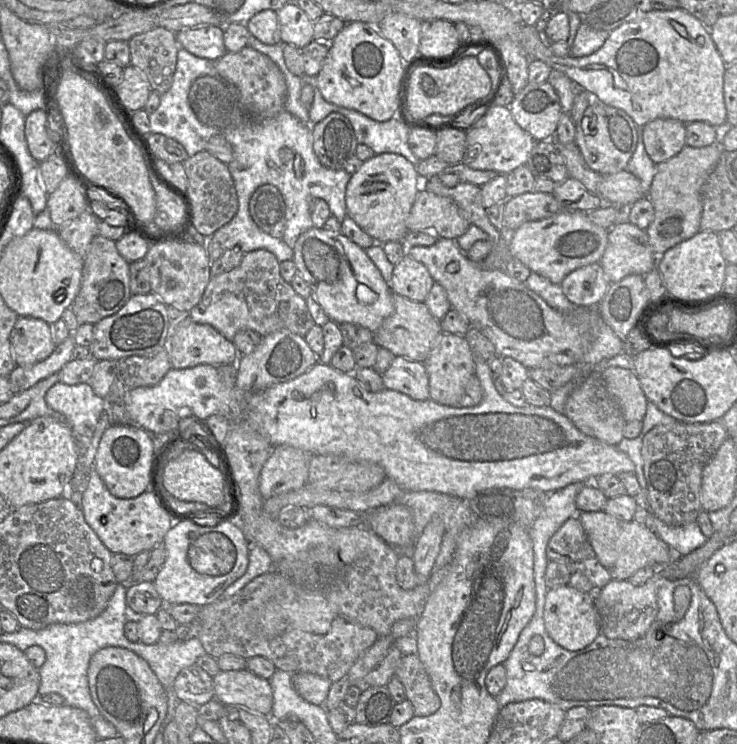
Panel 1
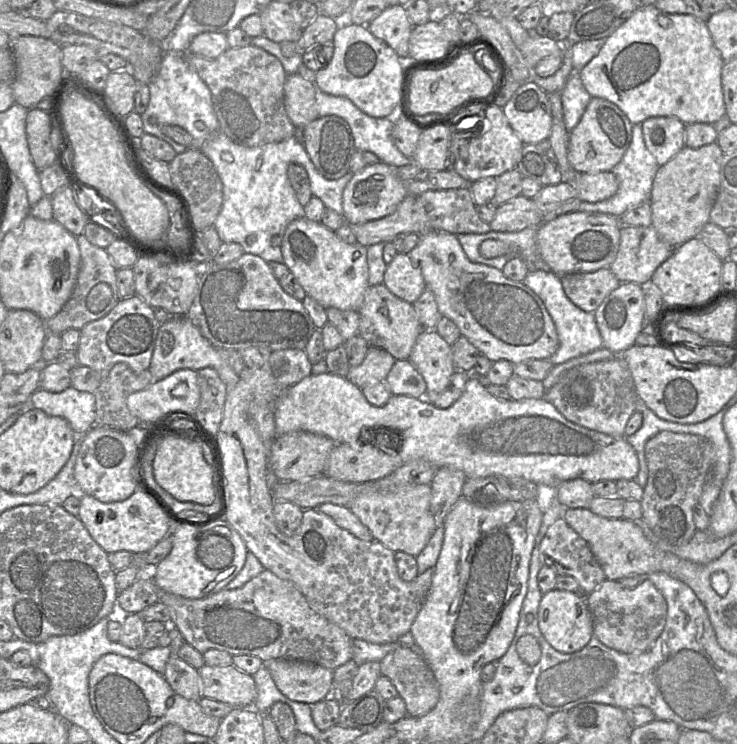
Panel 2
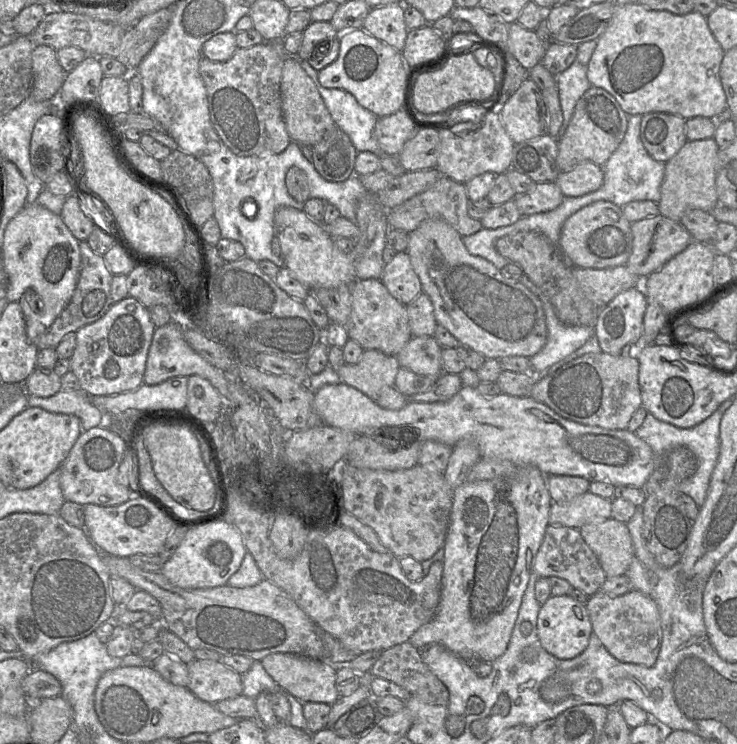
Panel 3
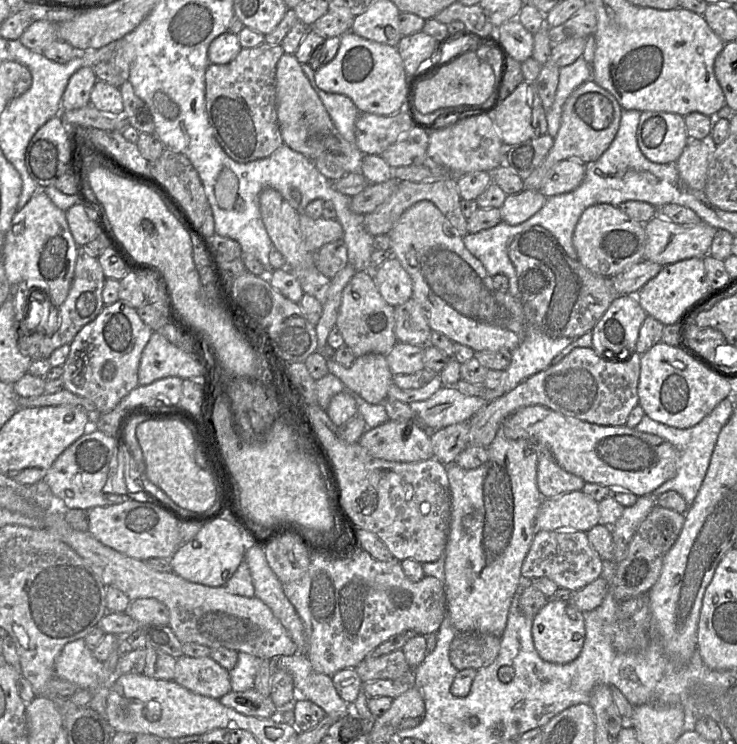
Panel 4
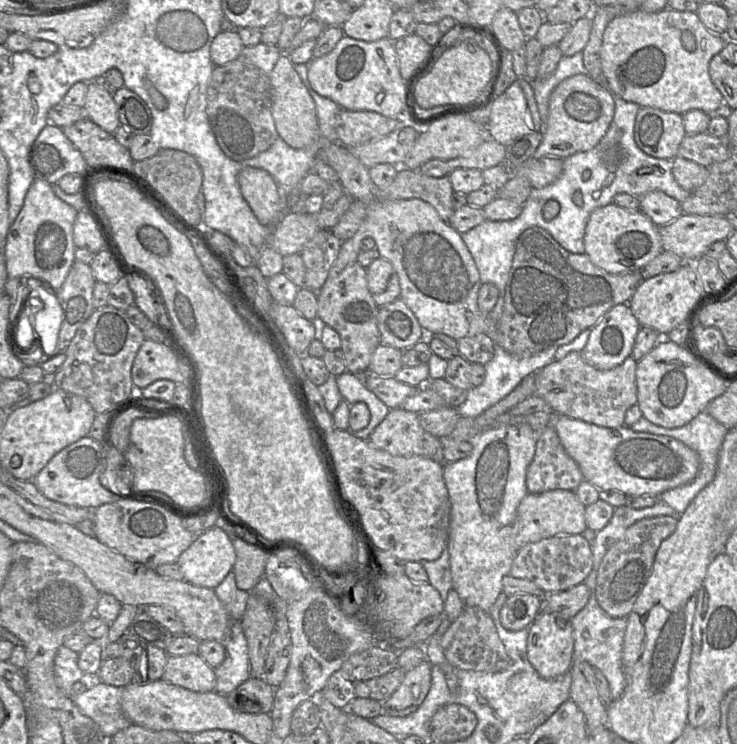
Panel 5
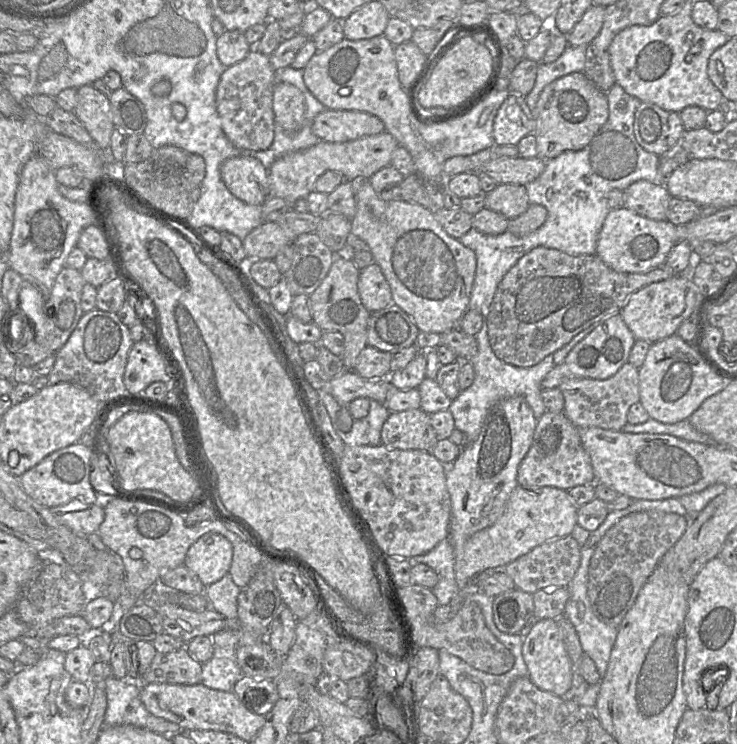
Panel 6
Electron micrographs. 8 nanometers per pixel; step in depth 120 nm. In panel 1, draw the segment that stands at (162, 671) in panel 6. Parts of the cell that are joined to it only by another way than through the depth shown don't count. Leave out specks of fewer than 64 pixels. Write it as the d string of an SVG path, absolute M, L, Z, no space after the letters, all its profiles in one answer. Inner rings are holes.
M220 670L212 678L215 699L223 705L246 706L251 711L270 716L273 691L268 679L250 670Z

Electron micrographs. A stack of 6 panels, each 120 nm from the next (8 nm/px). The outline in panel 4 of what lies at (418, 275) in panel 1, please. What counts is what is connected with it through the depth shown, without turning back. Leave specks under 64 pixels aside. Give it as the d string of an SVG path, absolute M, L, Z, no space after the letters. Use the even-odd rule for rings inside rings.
M390 257L372 271L376 286L388 304L396 307L412 298L413 281L397 258Z

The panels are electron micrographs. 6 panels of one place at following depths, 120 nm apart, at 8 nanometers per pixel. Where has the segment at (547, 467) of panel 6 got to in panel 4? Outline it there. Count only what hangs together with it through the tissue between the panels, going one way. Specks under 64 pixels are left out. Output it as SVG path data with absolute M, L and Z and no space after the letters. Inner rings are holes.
M537 449L537 457L537 487L543 498L582 490L585 481L560 467L548 449Z

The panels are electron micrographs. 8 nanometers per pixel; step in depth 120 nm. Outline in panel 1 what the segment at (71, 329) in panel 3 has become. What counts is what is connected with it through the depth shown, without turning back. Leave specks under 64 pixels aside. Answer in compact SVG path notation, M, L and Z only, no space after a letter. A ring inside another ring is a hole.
M96 235L88 246L83 260L80 289L71 304L76 320L81 324L96 324L117 313L132 296L130 271L127 262L117 251L116 241Z

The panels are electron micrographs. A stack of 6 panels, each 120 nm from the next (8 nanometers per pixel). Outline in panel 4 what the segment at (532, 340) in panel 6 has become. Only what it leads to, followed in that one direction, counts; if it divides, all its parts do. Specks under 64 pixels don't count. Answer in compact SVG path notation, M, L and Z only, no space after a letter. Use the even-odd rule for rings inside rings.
M533 226L515 235L508 245L508 256L517 274L518 300L522 304L527 326L529 329L538 329L549 338L576 339L591 332L612 302L620 297L614 287L613 277L595 274L577 259L571 259L555 236L542 226Z

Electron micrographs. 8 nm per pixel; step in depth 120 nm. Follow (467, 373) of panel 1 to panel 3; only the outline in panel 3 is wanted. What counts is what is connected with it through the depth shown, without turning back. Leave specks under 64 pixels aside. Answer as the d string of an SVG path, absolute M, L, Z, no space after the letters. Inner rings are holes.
M432 336L412 337L397 354L400 367L412 372L437 378L443 373L442 347Z

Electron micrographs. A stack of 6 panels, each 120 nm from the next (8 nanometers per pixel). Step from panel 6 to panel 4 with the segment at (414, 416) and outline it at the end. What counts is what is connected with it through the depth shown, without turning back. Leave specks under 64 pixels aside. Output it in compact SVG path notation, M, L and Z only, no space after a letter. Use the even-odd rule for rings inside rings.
M388 419L383 424L366 429L359 444L373 457L394 462L419 462L434 458L430 441L430 430L418 426L413 421L397 421Z

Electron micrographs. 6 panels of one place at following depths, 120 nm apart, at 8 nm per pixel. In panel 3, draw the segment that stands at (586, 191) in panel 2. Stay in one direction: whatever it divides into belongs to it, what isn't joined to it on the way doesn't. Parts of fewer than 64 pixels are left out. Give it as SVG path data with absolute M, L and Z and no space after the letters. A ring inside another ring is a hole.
M584 162L570 171L561 171L554 182L565 197L579 197L598 190L603 181L603 167Z

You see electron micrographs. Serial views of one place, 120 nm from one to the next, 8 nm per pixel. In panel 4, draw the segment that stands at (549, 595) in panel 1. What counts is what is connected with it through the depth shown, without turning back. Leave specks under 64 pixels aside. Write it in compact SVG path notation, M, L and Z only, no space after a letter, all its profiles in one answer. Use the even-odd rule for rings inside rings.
M565 597L551 598L533 618L532 638L538 655L544 661L555 664L569 663L579 655L584 644L584 613L569 604Z

